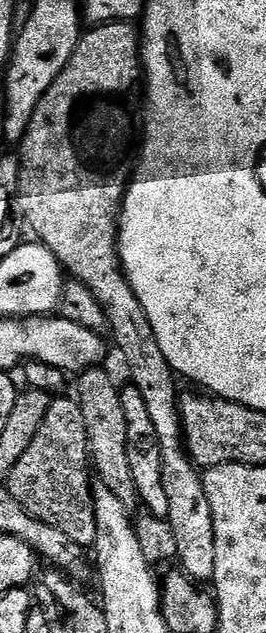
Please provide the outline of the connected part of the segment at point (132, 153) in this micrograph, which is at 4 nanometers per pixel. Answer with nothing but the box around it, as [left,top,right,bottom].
[18,22,216,585]

